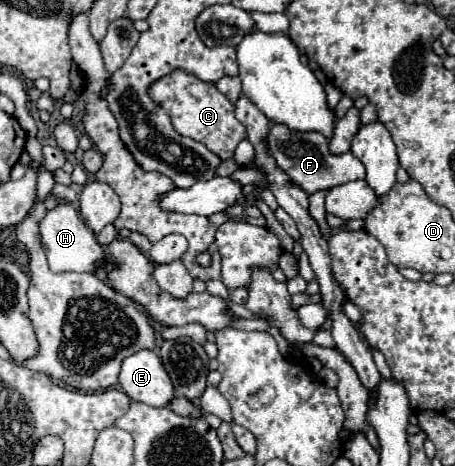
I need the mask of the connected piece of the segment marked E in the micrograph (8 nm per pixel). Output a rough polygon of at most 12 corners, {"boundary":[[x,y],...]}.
{"boundary":[[149,349],[123,359],[119,385],[133,401],[163,407],[173,383]]}

